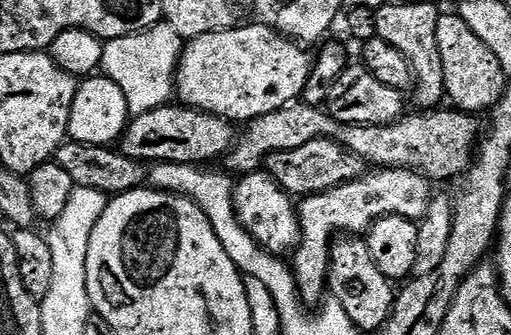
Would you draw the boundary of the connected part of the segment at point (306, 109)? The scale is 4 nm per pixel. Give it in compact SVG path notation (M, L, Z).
M293 102L270 114L262 114L257 120L247 121L244 133L239 133L231 152L226 157L227 171L232 174L247 174L261 171L264 160L275 152L298 150L306 142L337 140L350 150L365 165L377 168L409 168L421 172L429 181L455 181L472 163L478 147L475 115L459 110L424 110L421 116L405 114L393 124L370 126L369 124L343 124L323 107L315 108L303 102Z

